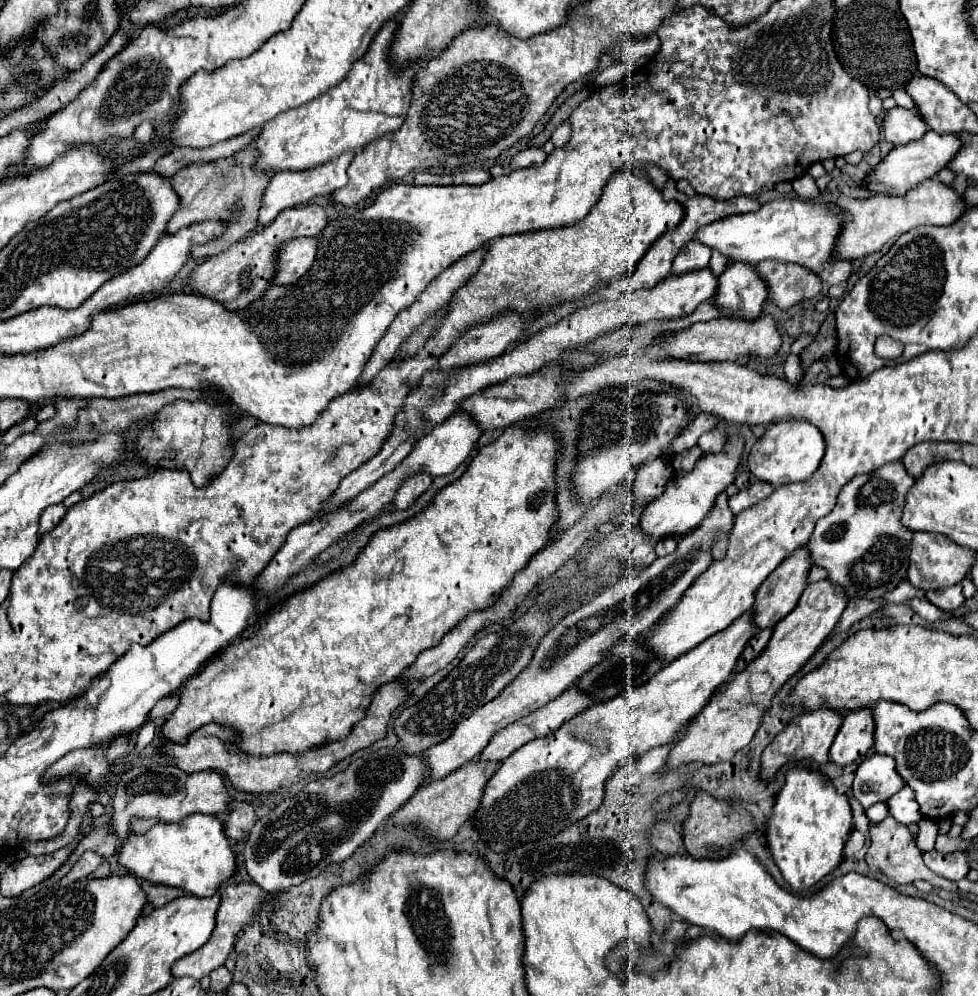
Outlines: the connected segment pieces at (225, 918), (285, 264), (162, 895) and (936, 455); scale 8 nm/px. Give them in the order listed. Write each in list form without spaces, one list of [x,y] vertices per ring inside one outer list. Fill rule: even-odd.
[[[232,883],[232,885],[226,885],[222,889],[222,893],[220,893],[220,907],[216,911],[216,927],[212,931],[210,941],[202,949],[182,957],[176,965],[172,965],[174,977],[202,979],[204,975],[210,975],[210,971],[214,971],[220,965],[224,965],[228,955],[234,951],[234,945],[238,941],[240,931],[248,925],[248,921],[258,917],[258,913],[262,913],[264,907],[268,907],[268,911],[276,911],[274,895],[268,895],[264,889],[258,889],[258,885],[254,885],[254,883]]]
[[[296,239],[282,245],[278,253],[278,277],[274,279],[276,285],[292,285],[300,277],[310,271],[310,265],[318,251],[318,239]]]
[[[142,881],[142,889],[146,891],[146,895],[148,895],[150,903],[154,903],[154,907],[162,907],[162,905],[166,905],[178,897],[188,895],[182,889],[174,889],[174,887],[166,887],[166,885],[154,885],[150,881]]]
[[[934,441],[918,443],[906,451],[906,455],[902,457],[902,465],[914,479],[918,479],[928,465],[948,461],[960,449],[962,449],[960,443],[934,443]]]

